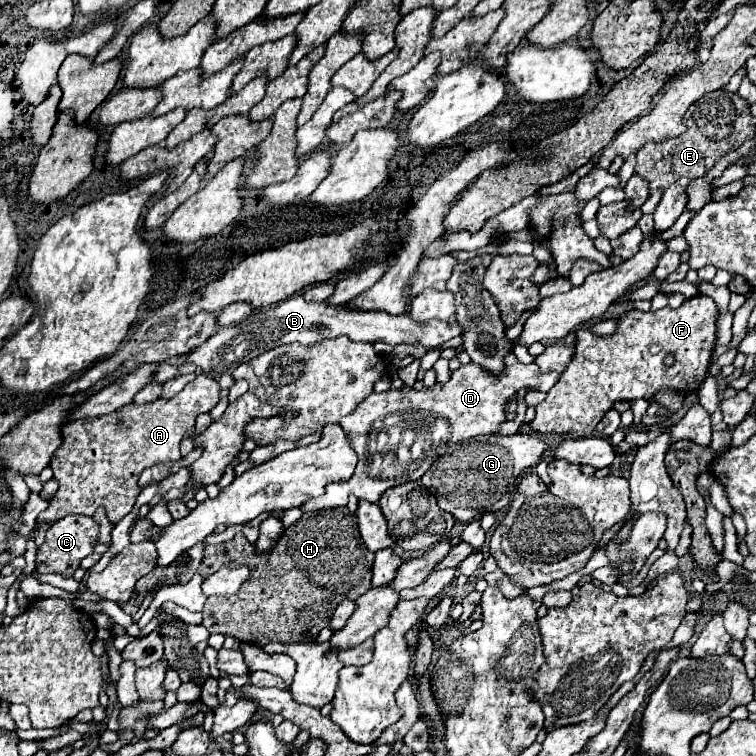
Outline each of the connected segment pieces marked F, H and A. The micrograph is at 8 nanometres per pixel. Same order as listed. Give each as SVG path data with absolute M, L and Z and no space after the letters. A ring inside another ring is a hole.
M696 295L682 303L678 309L664 307L660 311L642 313L638 309L628 311L620 317L618 331L610 337L596 337L588 329L578 329L576 333L576 353L570 365L560 375L558 383L546 393L546 399L536 407L536 417L530 421L530 429L542 435L572 435L572 437L588 437L592 435L598 421L606 411L612 409L616 401L634 401L634 399L650 399L656 391L664 387L672 387L682 393L698 391L708 373L708 361L712 361L712 349L716 343L716 319L718 309L710 297ZM672 353L674 365L664 365L664 357Z
M334 507L304 513L284 529L282 539L278 539L270 555L254 555L254 545L242 533L236 533L230 541L208 545L198 573L206 579L223 565L235 562L250 567L250 579L230 599L208 597L202 625L210 633L264 647L272 641L294 643L302 637L316 639L330 625L330 615L342 599L356 601L370 589L374 553L362 543L356 515L346 507Z
M198 375L172 399L156 399L148 405L130 403L110 415L90 421L74 421L62 427L62 447L54 453L50 467L54 479L58 479L60 489L50 501L50 507L42 511L38 521L58 521L66 515L88 515L102 505L112 523L118 523L128 515L140 493L138 477L146 467L178 461L180 441L186 431L196 423L196 417L210 413L218 399L220 387L216 379L208 375Z

